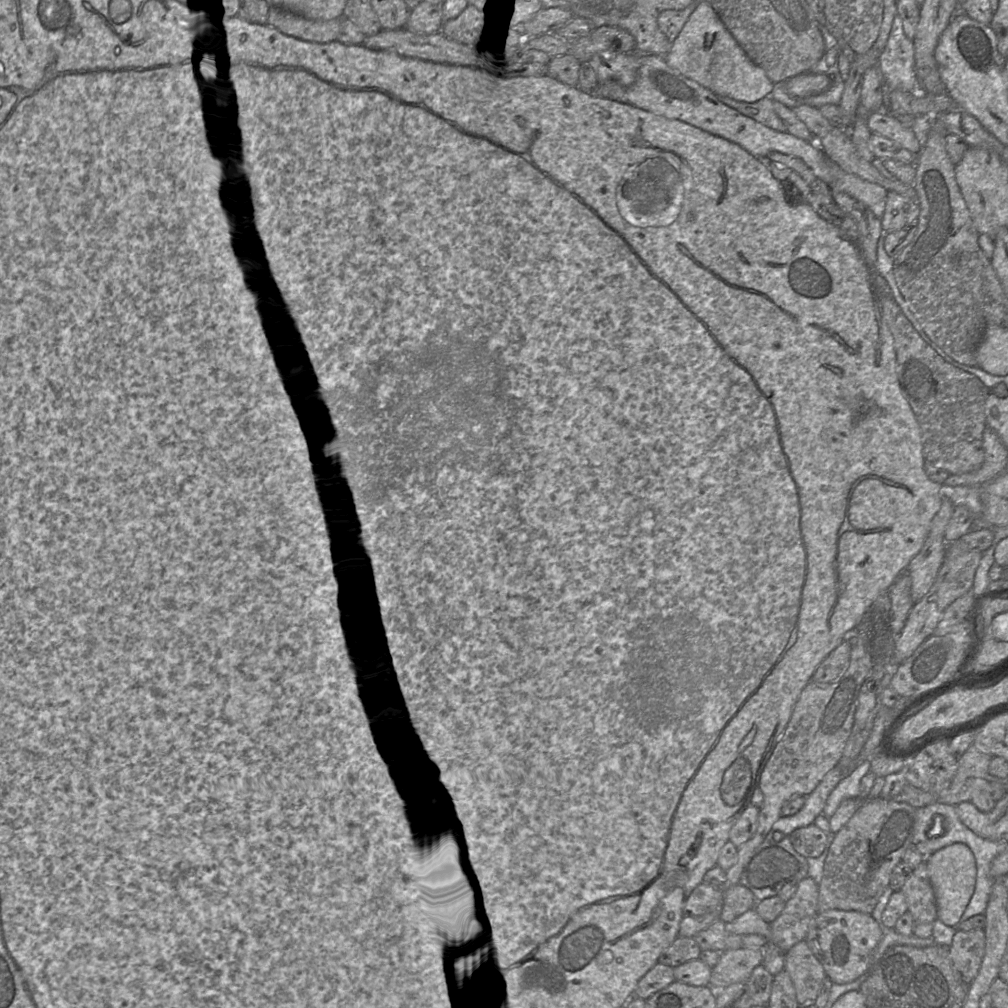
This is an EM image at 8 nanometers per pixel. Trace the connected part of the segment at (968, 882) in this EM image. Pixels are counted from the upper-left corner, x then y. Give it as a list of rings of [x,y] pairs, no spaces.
[[[953,843],[933,853],[927,869],[935,893],[937,918],[947,926],[957,927],[975,889],[977,868],[973,852],[963,843]]]

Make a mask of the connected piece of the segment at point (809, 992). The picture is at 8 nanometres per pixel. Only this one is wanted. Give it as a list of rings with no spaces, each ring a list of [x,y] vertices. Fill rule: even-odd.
[[[805,941],[798,942],[785,953],[785,970],[791,977],[799,1005],[814,1003],[827,975]]]

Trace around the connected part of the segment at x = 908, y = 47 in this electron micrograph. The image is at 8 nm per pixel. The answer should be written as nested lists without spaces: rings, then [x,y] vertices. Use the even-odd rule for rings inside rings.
[[[898,14],[893,19],[877,65],[884,76],[887,90],[919,91],[914,41],[906,36],[902,19]]]

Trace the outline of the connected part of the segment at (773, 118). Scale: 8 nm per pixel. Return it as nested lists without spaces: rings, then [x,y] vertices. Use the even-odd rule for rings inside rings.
[[[716,95],[727,106],[737,110],[741,114],[778,132],[787,131],[786,125],[776,114],[773,108],[774,100],[766,96],[756,102],[741,102],[727,96]]]

